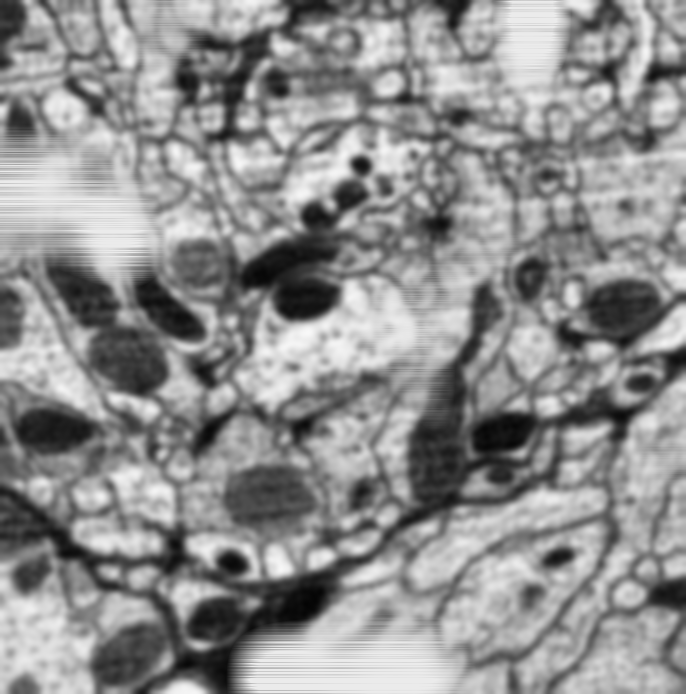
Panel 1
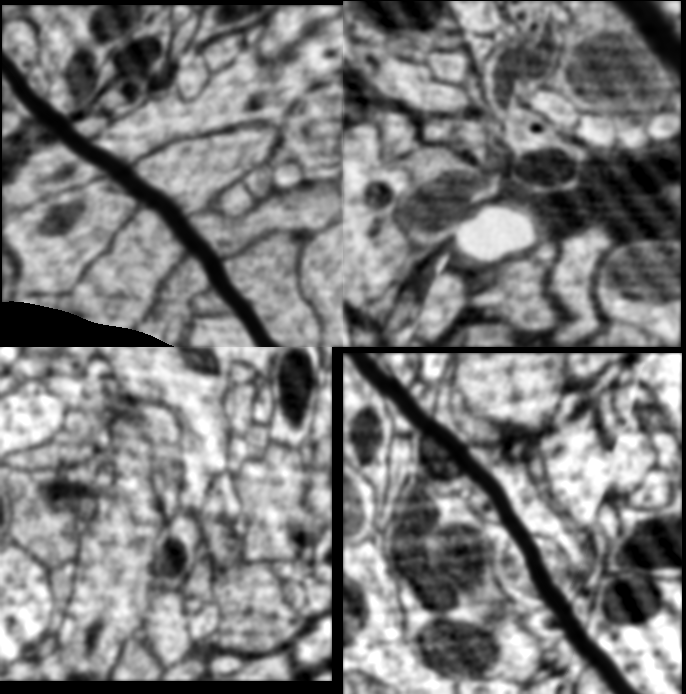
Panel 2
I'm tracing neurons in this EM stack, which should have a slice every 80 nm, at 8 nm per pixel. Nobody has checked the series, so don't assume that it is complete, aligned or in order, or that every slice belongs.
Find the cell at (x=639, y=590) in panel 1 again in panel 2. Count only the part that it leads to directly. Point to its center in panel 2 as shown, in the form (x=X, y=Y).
(x=236, y=199)

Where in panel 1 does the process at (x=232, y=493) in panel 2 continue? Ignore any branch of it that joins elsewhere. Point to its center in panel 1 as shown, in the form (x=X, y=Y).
(x=563, y=203)

